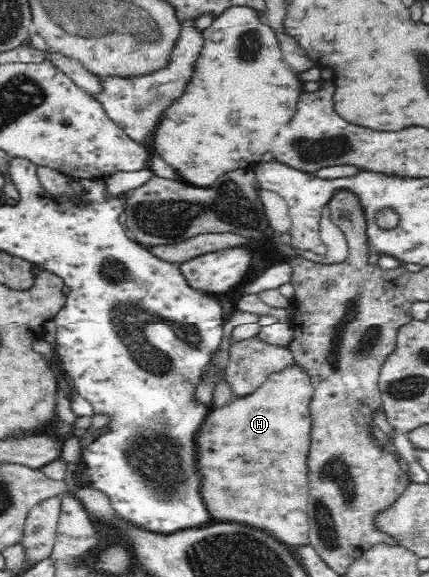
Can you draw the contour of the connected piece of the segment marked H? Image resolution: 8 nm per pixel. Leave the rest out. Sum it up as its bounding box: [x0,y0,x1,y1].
[196,363,313,546]

